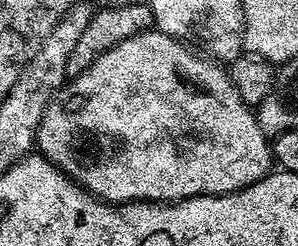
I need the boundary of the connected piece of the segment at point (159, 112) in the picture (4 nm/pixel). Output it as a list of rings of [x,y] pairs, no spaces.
[[[156,30],[140,32],[104,52],[87,70],[72,77],[65,87],[53,97],[37,131],[36,151],[48,156],[57,169],[70,176],[76,184],[87,189],[91,195],[107,204],[132,204],[134,202],[176,202],[192,196],[222,196],[228,192],[238,192],[264,176],[274,167],[273,150],[270,137],[259,126],[257,113],[243,102],[239,90],[231,82],[228,71],[218,61],[194,50],[186,41],[176,40]]]

